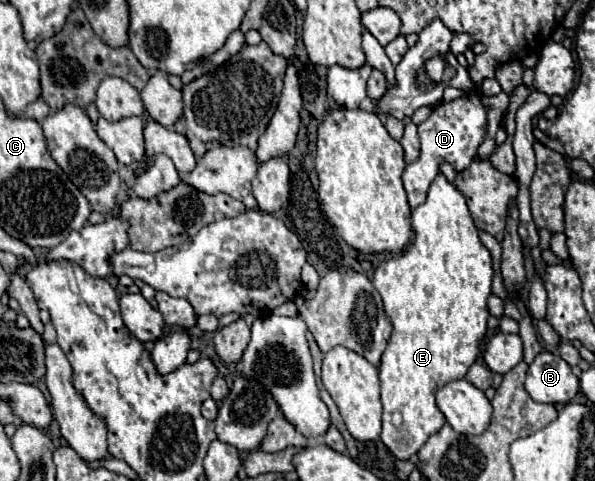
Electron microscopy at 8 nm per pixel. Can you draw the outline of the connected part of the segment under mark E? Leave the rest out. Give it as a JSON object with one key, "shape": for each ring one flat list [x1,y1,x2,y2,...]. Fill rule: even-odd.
{"shape":[[443,174,431,182,425,204,413,210,413,232,415,240,409,250,379,264,373,278,373,286,383,298,385,316,393,324,391,338,379,364,383,402,381,440,399,460,409,460,413,454,417,454,427,438,439,432,445,424,443,412,435,406,435,392,439,386,463,378,469,366,477,360,487,334,487,298,491,294,493,280,491,254,479,240,465,198,455,184,447,182]]}

